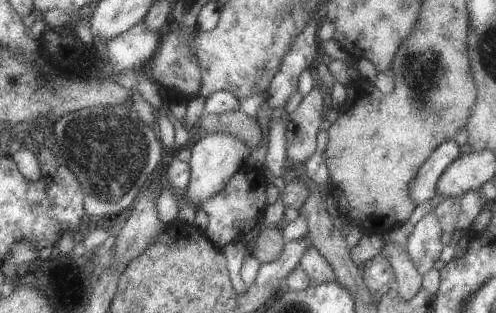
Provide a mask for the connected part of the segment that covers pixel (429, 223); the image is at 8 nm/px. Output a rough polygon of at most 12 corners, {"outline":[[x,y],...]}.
{"outline":[[435,213],[414,223],[403,244],[421,276],[442,248]]}

